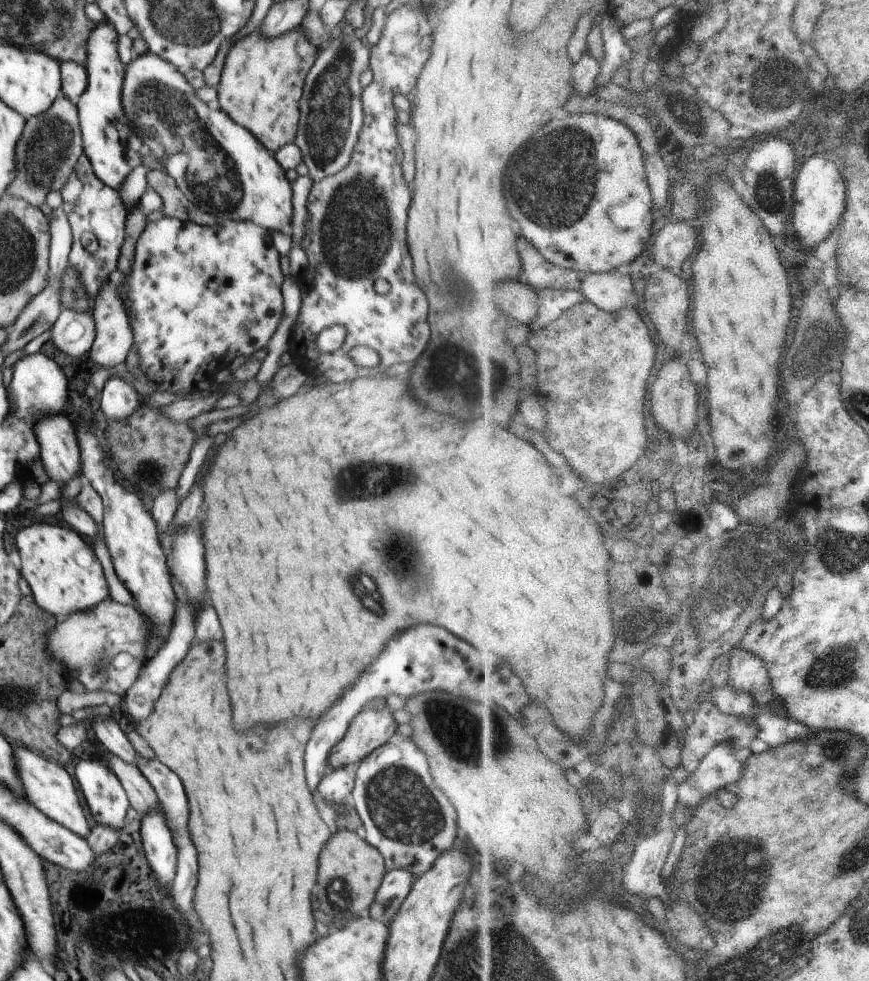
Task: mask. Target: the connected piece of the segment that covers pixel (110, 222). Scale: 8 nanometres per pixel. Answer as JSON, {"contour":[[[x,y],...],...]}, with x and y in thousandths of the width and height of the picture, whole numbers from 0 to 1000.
{"contour":[[[97,156],[76,185],[71,202],[74,202],[71,210],[84,236],[79,270],[92,278],[107,314],[115,293],[135,279],[135,267],[146,238],[144,226],[147,214],[142,209],[136,194],[125,191],[108,177],[105,165]]]}

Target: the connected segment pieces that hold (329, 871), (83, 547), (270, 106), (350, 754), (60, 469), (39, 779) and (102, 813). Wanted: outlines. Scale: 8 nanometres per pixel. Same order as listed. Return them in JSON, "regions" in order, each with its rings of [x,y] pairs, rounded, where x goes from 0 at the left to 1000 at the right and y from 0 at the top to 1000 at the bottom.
{"regions":[[[[389,846],[376,856],[368,871],[364,913],[366,922],[371,922],[371,930],[384,934],[388,939],[409,936],[414,928],[421,928],[430,919],[433,908],[445,888],[443,875],[432,862],[409,847]]],[[[39,533],[22,541],[18,547],[18,556],[24,567],[23,583],[33,594],[41,616],[48,622],[63,628],[66,634],[72,633],[79,626],[101,622],[125,609],[124,593],[120,588],[115,571],[100,555],[100,551],[85,539],[74,538],[70,534]]],[[[297,30],[272,40],[262,50],[250,88],[251,110],[285,131],[313,157],[339,145],[344,102],[354,72],[368,50],[345,31],[305,38]]],[[[446,720],[438,725],[415,723],[405,733],[398,748],[381,762],[377,770],[379,785],[414,777],[435,761],[446,757],[457,740]]],[[[74,421],[46,423],[38,432],[38,439],[56,489],[76,493],[85,485],[94,485],[89,440]]],[[[15,760],[15,770],[29,812],[55,834],[63,836],[93,853],[100,854],[105,849],[104,840],[90,819],[92,815],[85,804],[85,795],[76,784],[68,778],[29,760]]],[[[112,772],[92,775],[85,791],[112,840],[139,848],[150,819],[140,798],[122,777]]]]}

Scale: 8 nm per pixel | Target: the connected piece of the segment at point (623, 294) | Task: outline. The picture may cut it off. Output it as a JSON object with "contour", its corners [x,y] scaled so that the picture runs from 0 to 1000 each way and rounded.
{"contour":[[[712,276],[673,279],[669,294],[684,310],[705,319],[732,311],[732,299],[728,296],[727,280]]]}

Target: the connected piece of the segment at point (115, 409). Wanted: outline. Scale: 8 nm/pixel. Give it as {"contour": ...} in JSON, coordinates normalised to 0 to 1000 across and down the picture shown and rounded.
{"contour":[[[127,384],[116,400],[116,417],[127,427],[146,427],[162,409],[154,392],[137,384]]]}

